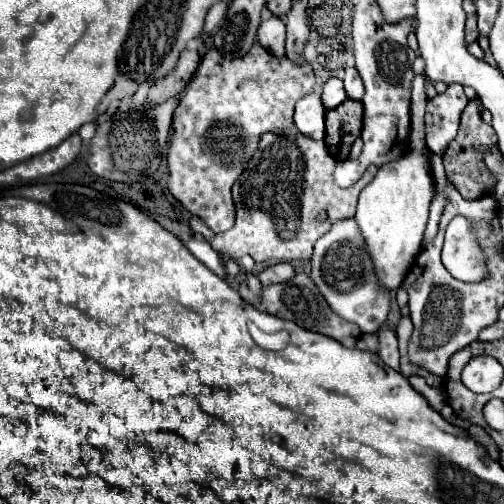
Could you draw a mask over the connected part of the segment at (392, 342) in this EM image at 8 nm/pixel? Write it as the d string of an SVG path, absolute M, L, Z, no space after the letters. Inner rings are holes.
M380 328L376 334L380 340L380 348L378 348L380 360L384 360L384 364L392 366L394 370L400 370L400 352L398 352L396 332L392 328Z

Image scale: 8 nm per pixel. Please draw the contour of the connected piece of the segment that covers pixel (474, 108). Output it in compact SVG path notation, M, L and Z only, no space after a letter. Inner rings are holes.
M470 100L470 104L466 106L466 110L462 114L458 136L448 144L448 148L446 148L444 156L442 156L444 158L444 168L446 168L446 178L460 190L460 194L466 200L474 200L474 198L482 198L486 194L492 194L494 182L496 182L492 172L484 164L484 154L494 144L498 144L498 138L496 138L494 128L490 124L482 122L480 110L482 110L480 100Z

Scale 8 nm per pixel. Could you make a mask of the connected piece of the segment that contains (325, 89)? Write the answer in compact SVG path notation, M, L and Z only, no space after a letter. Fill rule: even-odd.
M332 76L324 86L322 86L322 98L324 98L324 106L328 106L328 110L340 106L348 96L344 90L344 82L336 76Z

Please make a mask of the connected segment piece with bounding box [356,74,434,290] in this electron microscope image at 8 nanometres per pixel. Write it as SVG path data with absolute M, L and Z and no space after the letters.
M416 74L412 82L412 150L400 162L380 166L374 180L360 192L356 222L364 236L366 250L372 258L378 284L386 290L398 290L404 276L412 268L416 256L422 250L424 230L428 222L428 208L434 198L434 178L428 166L426 142L424 142L424 94L426 78Z

